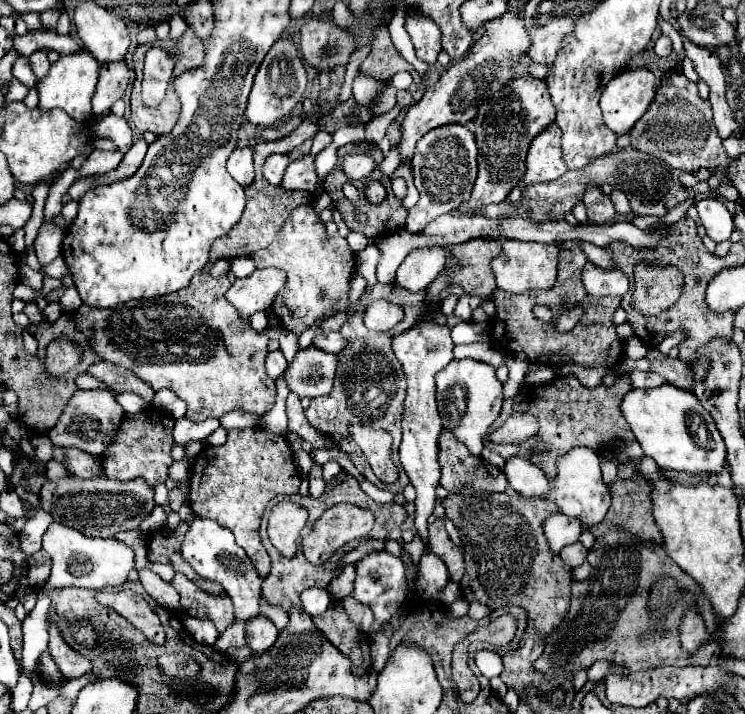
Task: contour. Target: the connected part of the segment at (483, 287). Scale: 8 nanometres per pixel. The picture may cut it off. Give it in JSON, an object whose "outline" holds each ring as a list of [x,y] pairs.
{"outline":[[[473,240],[461,246],[449,248],[451,256],[459,260],[459,268],[455,268],[455,276],[451,276],[451,284],[457,284],[465,290],[465,294],[487,298],[495,288],[495,276],[491,272],[493,256],[499,256],[501,242],[499,240]]]}

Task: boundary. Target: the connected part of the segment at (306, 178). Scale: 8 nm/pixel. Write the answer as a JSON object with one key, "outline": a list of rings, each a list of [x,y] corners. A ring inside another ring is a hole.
{"outline":[[[303,156],[299,160],[293,160],[283,176],[281,186],[285,190],[307,190],[315,192],[317,174],[315,174],[315,156]]]}

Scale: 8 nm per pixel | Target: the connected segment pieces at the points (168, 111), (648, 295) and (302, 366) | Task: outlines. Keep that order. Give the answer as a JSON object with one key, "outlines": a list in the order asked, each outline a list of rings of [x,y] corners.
{"outlines":[[[[173,82],[169,84],[167,96],[155,108],[131,108],[131,120],[141,132],[153,132],[157,136],[171,132],[179,118],[179,98],[175,96]]],[[[639,262],[635,264],[633,308],[645,316],[657,316],[681,296],[681,288],[683,272],[679,268]]],[[[313,346],[295,354],[289,368],[283,372],[287,388],[299,398],[325,396],[333,388],[337,356],[317,350]]]]}

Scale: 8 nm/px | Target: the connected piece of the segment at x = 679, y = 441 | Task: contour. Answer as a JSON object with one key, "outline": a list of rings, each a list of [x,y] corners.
{"outline":[[[663,384],[659,388],[649,388],[649,390],[631,390],[621,404],[621,412],[625,420],[629,422],[635,438],[639,440],[645,456],[653,458],[659,468],[663,470],[683,470],[691,474],[719,474],[725,464],[727,464],[727,452],[725,452],[725,442],[715,426],[715,420],[707,410],[699,404],[699,400],[693,396],[689,390],[681,390],[671,384]]]}

